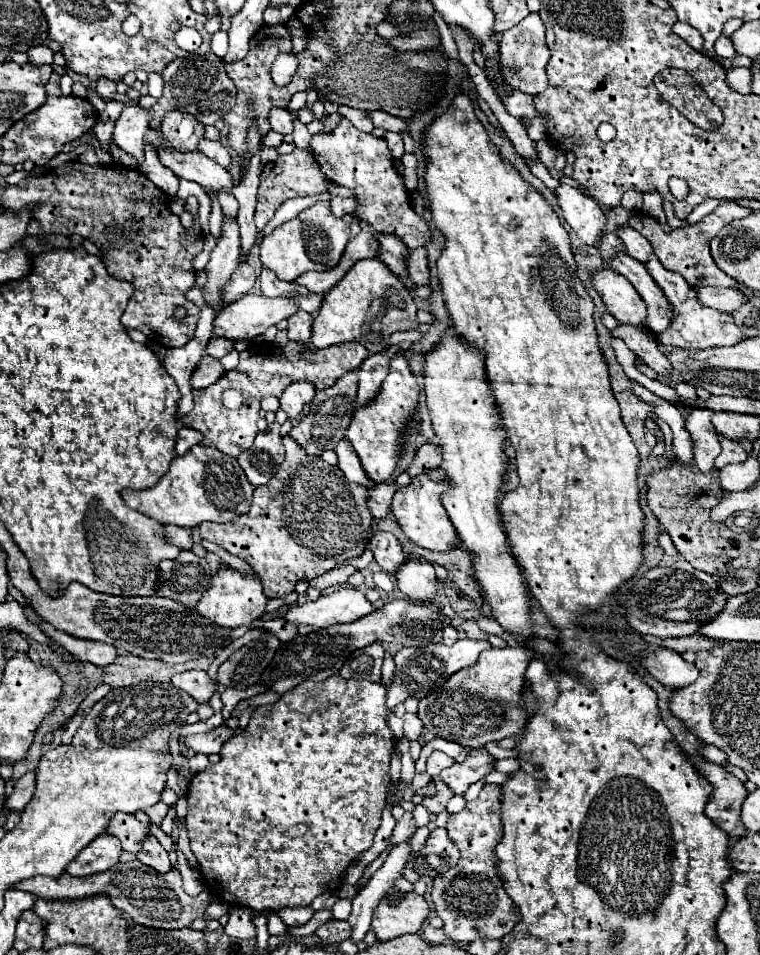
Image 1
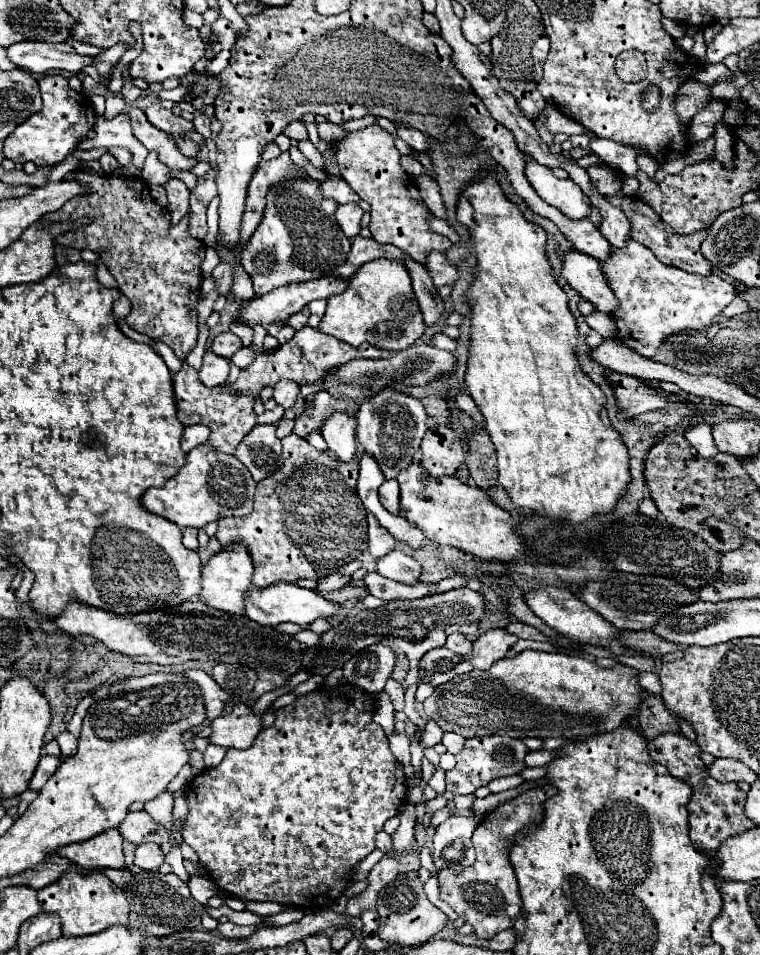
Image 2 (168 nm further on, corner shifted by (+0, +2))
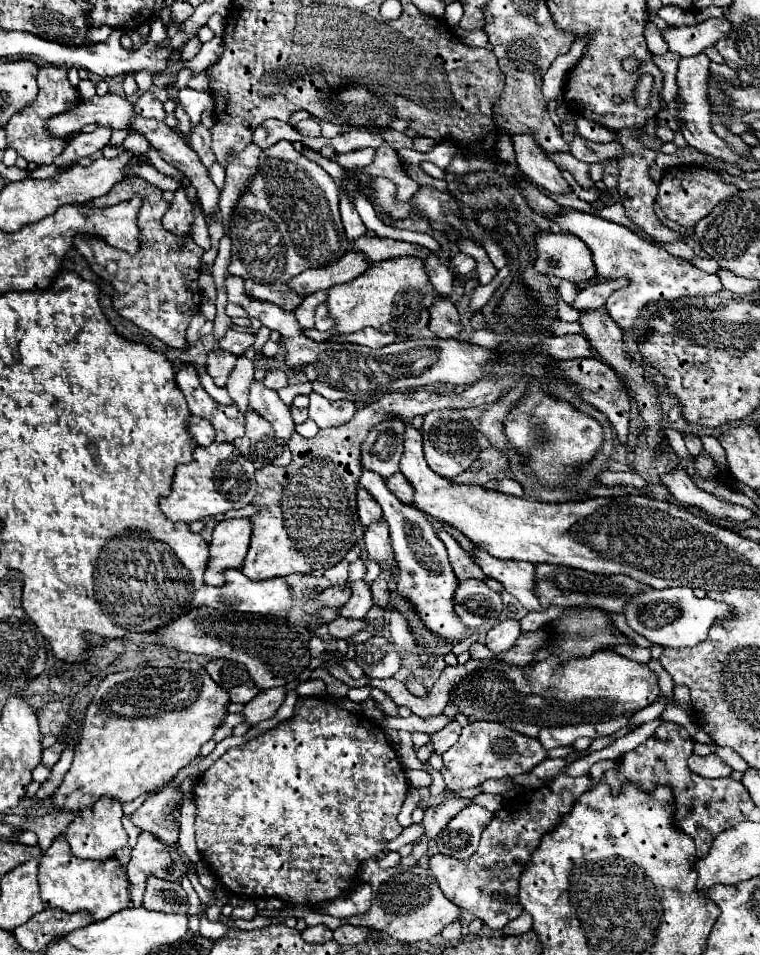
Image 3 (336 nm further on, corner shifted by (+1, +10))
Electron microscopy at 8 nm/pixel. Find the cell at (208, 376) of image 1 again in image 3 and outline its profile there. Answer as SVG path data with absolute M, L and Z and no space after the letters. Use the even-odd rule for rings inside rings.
M221 348L211 350L207 354L207 366L205 368L207 368L209 376L215 380L217 386L225 386L225 382L229 378L229 372L235 366L235 360L237 360L237 356L231 356L229 352L223 352Z

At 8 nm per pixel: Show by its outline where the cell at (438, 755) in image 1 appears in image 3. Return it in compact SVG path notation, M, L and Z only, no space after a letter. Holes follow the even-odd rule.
M449 722L445 728L433 732L433 734L431 734L431 744L433 744L435 752L437 752L437 754L443 754L445 750L449 750L449 748L457 742L459 734L461 734L459 722Z

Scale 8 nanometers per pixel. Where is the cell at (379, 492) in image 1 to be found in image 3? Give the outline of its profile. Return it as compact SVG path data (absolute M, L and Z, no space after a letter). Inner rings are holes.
M395 472L393 476L389 476L389 478L385 480L385 484L387 484L387 488L389 488L403 504L411 504L411 500L413 500L413 488L411 488L411 484L405 480L405 476L403 476L401 472Z

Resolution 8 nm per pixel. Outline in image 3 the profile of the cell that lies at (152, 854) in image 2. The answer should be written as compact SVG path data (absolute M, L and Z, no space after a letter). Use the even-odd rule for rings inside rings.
M141 832L131 852L131 860L127 864L127 878L129 878L133 904L141 906L147 876L153 874L157 878L167 880L167 878L175 878L177 872L179 868L175 860L169 856L167 846L161 840L157 840L151 832Z

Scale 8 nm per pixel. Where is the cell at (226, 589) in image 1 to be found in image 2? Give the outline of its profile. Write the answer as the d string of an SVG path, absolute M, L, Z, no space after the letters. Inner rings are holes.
M234 542L228 548L222 548L218 554L214 554L206 566L202 566L202 602L224 610L224 612L232 612L232 614L244 614L244 592L248 592L248 588L252 586L252 560L250 560L250 552L242 542Z

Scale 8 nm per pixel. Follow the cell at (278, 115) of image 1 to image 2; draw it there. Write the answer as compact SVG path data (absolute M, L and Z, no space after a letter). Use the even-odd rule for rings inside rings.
M296 120L292 124L288 124L288 128L284 128L284 134L290 138L290 140L306 140L308 138L308 132L306 132L306 124L302 120Z

